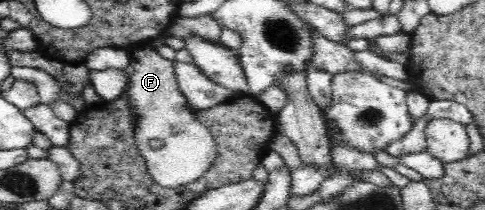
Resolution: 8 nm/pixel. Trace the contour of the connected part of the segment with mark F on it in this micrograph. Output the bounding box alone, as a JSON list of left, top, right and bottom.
[127,44,218,187]

